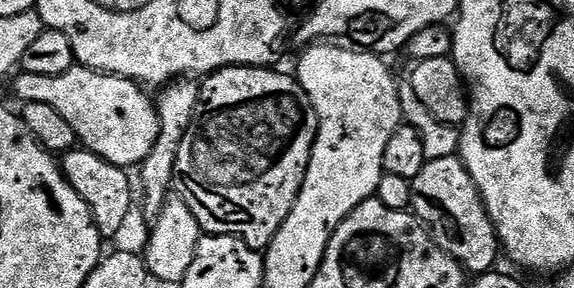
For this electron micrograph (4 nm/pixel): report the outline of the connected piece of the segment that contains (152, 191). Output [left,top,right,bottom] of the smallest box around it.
[138,79,200,219]

